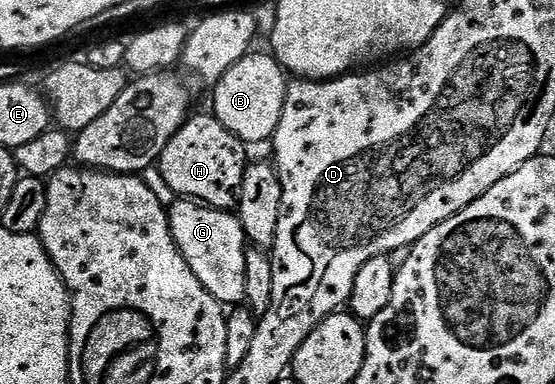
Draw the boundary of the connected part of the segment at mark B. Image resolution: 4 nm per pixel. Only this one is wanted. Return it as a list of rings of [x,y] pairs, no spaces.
[[[271,54],[242,56],[229,71],[214,85],[212,107],[216,119],[230,129],[245,145],[271,140],[282,117],[284,98],[288,92],[289,80],[278,60]]]

